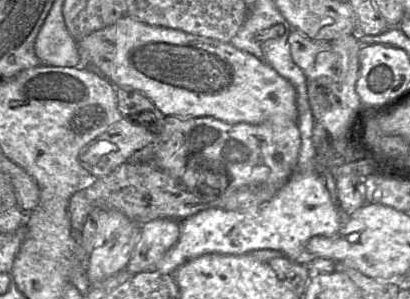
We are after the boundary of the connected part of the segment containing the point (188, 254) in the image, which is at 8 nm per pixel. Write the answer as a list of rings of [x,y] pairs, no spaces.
[[[285,28],[280,38],[273,38],[261,44],[266,49],[266,62],[281,77],[289,81],[296,91],[297,120],[301,147],[296,167],[287,183],[255,214],[208,208],[180,220],[180,236],[177,243],[165,254],[155,267],[156,272],[174,274],[186,262],[204,254],[242,255],[254,250],[271,249],[281,252],[292,261],[309,265],[314,257],[306,251],[306,244],[314,236],[332,236],[337,233],[349,217],[338,208],[322,179],[322,165],[314,141],[315,119],[307,96],[307,79],[294,63],[288,39],[294,31]]]

